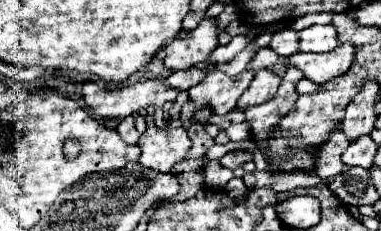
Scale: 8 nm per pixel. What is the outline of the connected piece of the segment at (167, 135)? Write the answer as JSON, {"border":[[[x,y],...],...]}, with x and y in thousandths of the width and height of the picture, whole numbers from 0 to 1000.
{"border":[[[386,502],[386,563],[370,580],[360,632],[370,641],[365,710],[412,745],[444,745],[486,684],[501,606],[486,554],[412,554],[402,511]]]}

